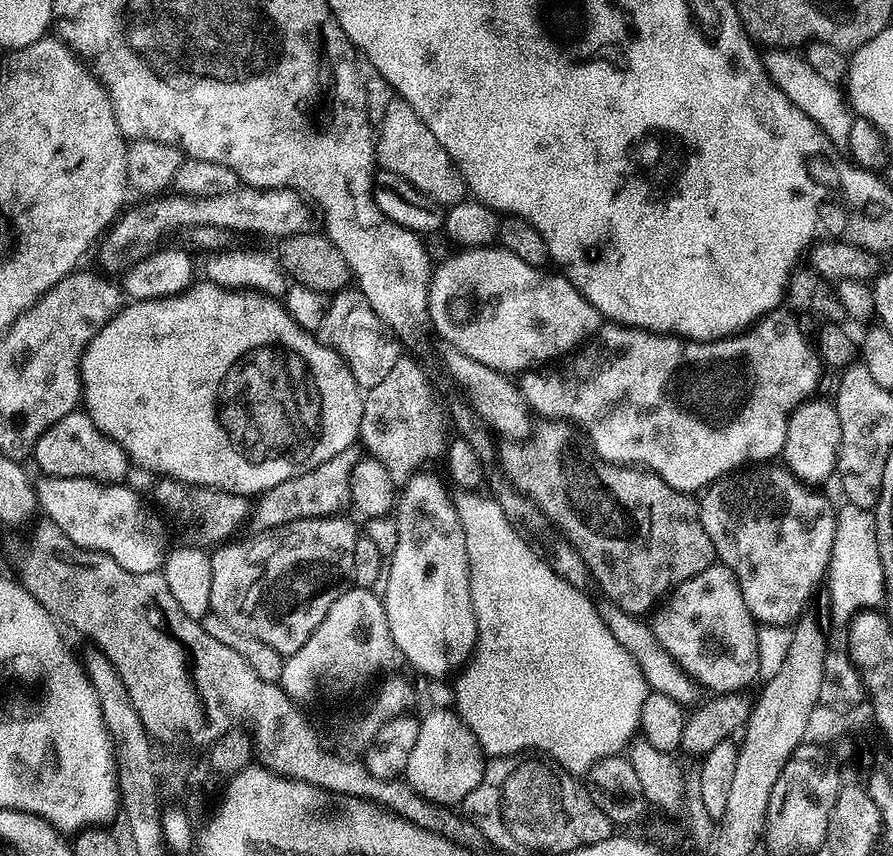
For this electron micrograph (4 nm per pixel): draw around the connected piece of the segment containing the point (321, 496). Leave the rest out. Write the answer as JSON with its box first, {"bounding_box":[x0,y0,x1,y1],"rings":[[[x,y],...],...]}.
{"bounding_box":[252,446,362,532],"rings":[[[353,446],[342,450],[342,454],[334,454],[334,458],[329,458],[327,462],[322,462],[322,466],[314,466],[306,474],[298,478],[290,478],[278,486],[268,489],[259,497],[260,502],[255,503],[252,524],[256,532],[269,532],[271,528],[277,528],[283,524],[289,524],[306,516],[335,516],[345,511],[350,504],[350,474],[354,466],[362,459],[362,452],[359,447]]]}

